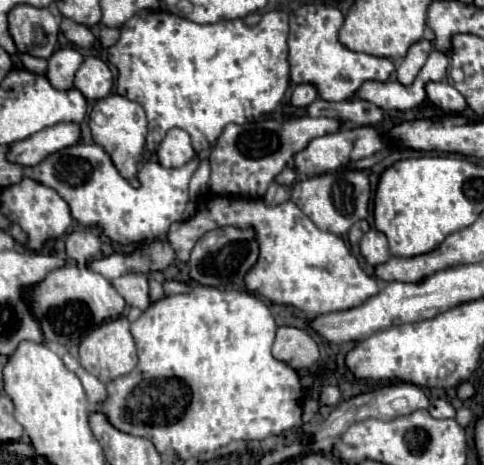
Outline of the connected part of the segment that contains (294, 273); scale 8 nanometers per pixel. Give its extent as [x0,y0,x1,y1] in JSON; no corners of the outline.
[167,196,379,316]

